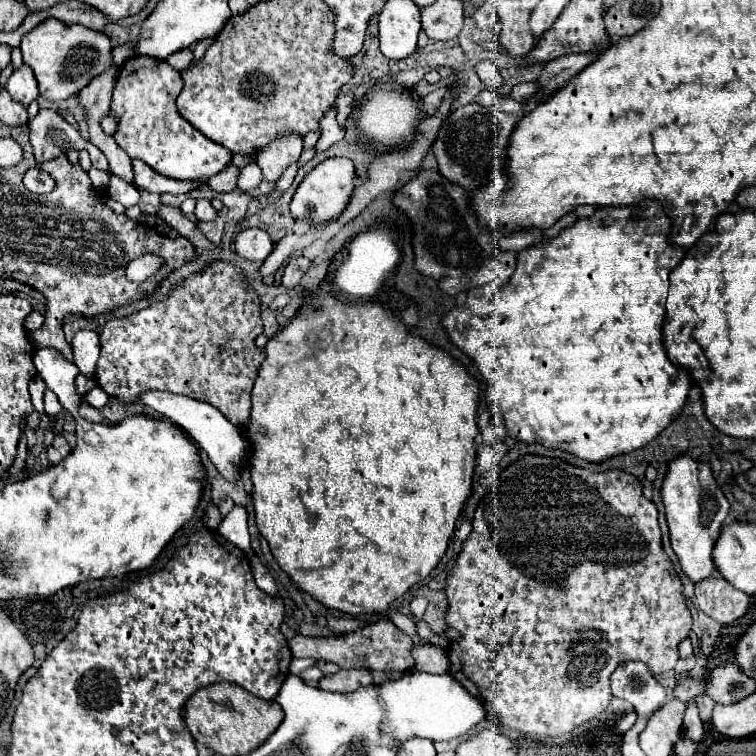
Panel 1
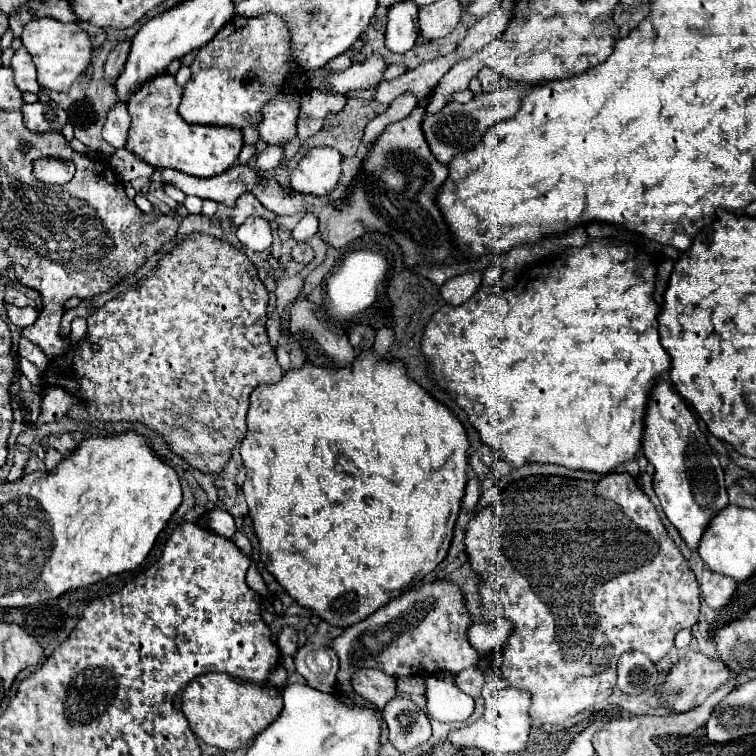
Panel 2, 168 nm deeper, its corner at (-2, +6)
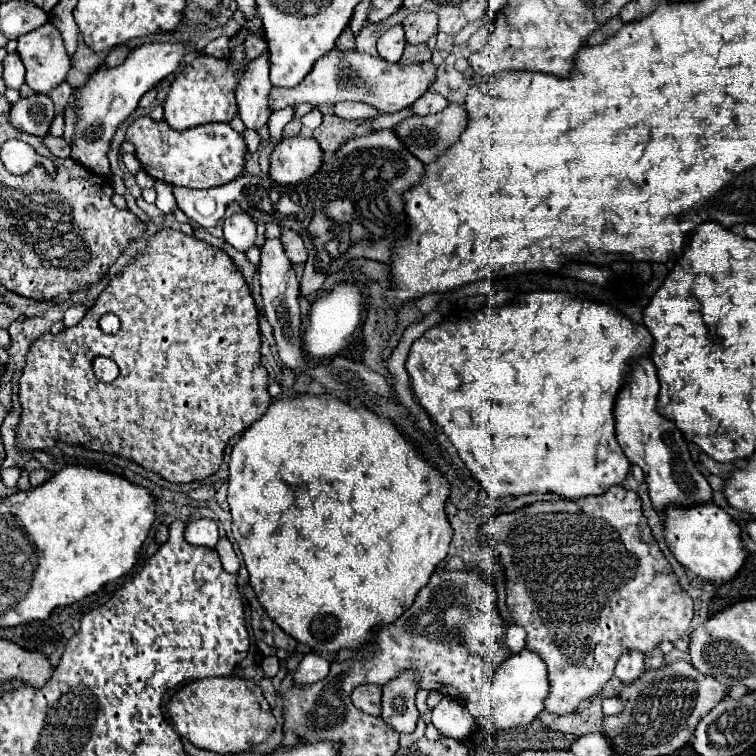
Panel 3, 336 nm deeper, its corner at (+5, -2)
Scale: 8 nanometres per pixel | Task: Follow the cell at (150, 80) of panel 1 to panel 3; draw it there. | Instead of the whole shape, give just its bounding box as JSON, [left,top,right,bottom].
[126,116,246,188]

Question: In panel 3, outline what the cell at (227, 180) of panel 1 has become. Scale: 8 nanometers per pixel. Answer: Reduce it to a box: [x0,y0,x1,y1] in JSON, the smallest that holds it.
[244,130,260,154]

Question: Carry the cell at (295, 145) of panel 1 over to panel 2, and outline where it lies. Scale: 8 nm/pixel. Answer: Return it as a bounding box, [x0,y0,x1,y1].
[259,96,299,146]

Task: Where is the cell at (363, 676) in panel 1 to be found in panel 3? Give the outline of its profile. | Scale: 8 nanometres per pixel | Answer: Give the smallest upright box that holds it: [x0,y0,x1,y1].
[352,686,382,716]

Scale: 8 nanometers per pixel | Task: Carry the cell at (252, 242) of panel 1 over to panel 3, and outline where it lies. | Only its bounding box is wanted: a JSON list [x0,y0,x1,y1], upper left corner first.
[224,212,256,252]

